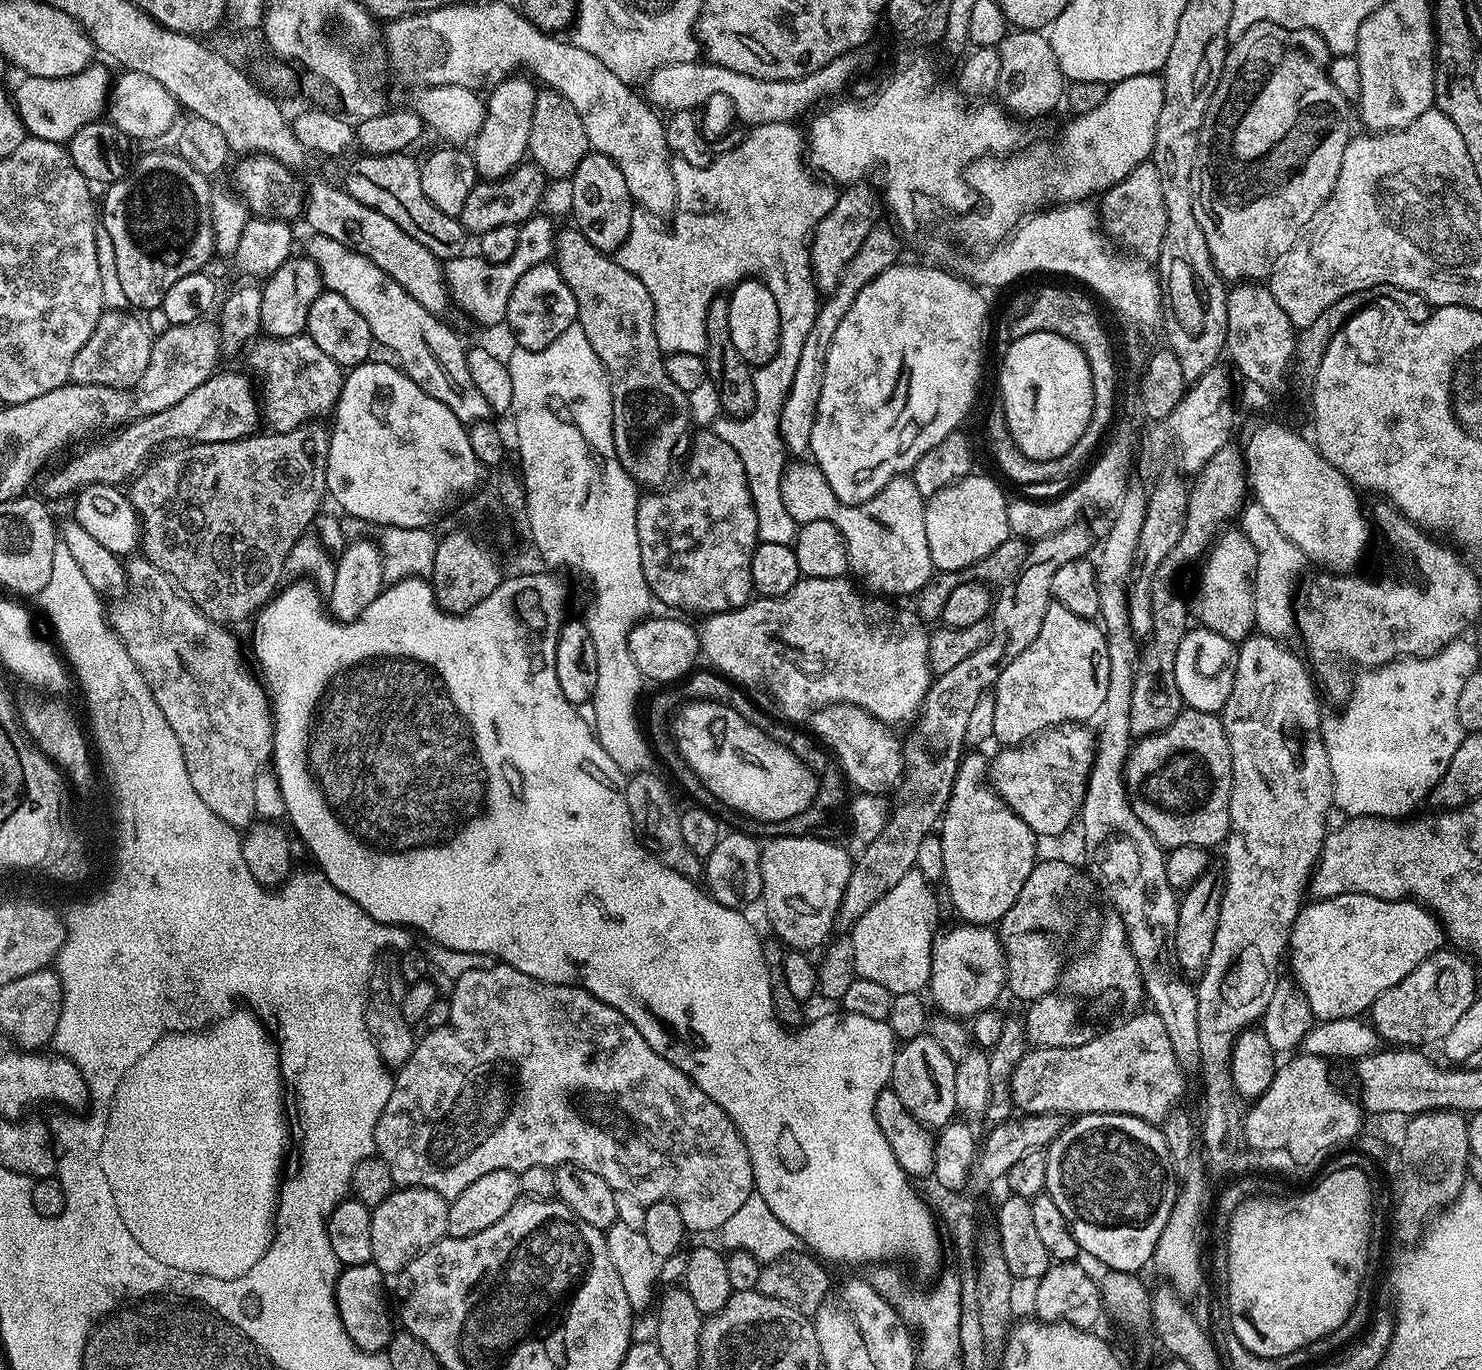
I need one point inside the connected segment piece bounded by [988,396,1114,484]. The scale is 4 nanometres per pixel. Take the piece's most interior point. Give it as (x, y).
(1005, 453)

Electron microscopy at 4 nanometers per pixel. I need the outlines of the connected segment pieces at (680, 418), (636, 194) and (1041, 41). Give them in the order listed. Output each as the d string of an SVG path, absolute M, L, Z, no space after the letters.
M575 226L557 235L554 263L574 293L576 323L586 330L594 354L598 354L608 371L618 458L637 485L645 484L648 490L663 489L673 479L672 463L679 456L687 457L690 451L688 427L692 424L692 412L688 409L689 393L678 390L666 374L664 356L654 334L650 290L609 253L593 246Z
M458 2L454 7L442 7L389 21L385 28L390 64L408 84L420 84L419 86L424 88L456 85L484 92L495 88L521 69L518 67L524 66L524 70L541 85L562 94L571 102L582 121L589 147L593 151L606 154L615 162L622 171L627 189L635 203L646 202L645 211L660 218L673 211L672 191L676 187L676 179L673 176L672 155L666 142L665 121L662 118L660 120L660 114L642 96L641 99L631 85L622 82L608 66L595 58L594 54L587 53L570 40L541 31L519 9L514 10L504 2Z
M1009 31L999 49L1002 67L998 70L996 92L999 103L1013 117L1042 116L1058 106L1061 107L1066 91L1066 77L1062 74L1058 58L1054 58L1054 50L1043 31Z

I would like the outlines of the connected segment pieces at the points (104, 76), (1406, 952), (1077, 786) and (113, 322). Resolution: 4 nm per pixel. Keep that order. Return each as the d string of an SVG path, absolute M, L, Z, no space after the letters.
M93 62L73 76L42 78L25 75L14 92L14 109L29 137L63 145L84 124L99 121L105 115L110 97L110 77L99 62Z
M1347 892L1346 894L1338 894L1334 898L1312 900L1301 907L1300 912L1296 915L1296 921L1292 924L1292 931L1288 937L1287 951L1290 953L1290 956L1292 952L1292 973L1290 973L1290 976L1296 987L1299 988L1300 992L1306 998L1309 1009L1317 1021L1350 1019L1367 1013L1371 1009L1372 1003L1383 992L1390 990L1398 982L1402 982L1402 978L1406 978L1406 974L1410 974L1410 970L1417 968L1428 956L1433 956L1435 952L1441 951L1445 947L1445 944L1446 933L1444 925L1423 904L1417 904L1415 900L1383 900L1370 894Z
M1083 723L1066 724L1058 728L1049 728L1031 740L1005 747L990 764L990 783L999 796L1008 803L1010 810L1034 830L1037 837L1060 836L1068 827L1073 827L1080 811L1080 804L1084 800L1087 790L1088 776L1091 774L1093 760L1093 734L1092 729Z
M105 310L100 314L100 320L94 326L94 330L89 332L86 339L83 341L84 344L80 349L73 351L70 356L70 363L68 365L68 374L73 384L101 384L102 386L110 386L111 388L119 388L121 390L126 388L131 388L133 386L139 385L140 379L142 378L142 370L146 370L146 366L150 362L150 350L152 349L153 337L148 336L148 332L131 316L133 313L128 310Z

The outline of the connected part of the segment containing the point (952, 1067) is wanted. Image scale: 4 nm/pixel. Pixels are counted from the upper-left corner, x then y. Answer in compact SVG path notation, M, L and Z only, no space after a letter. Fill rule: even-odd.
M925 1034L913 1040L903 1041L903 1043L897 1047L896 1057L894 1058L894 1070L890 1074L890 1087L898 1094L898 1102L902 1102L902 1106L906 1106L906 1110L910 1110L910 1114L914 1114L914 1118L920 1121L920 1123L929 1130L945 1128L953 1117L957 1115L956 1103L954 1102L954 1074L956 1073L956 1065L957 1061L952 1060L950 1054L946 1054L946 1050L942 1050L942 1046L938 1046L938 1042L931 1034Z

